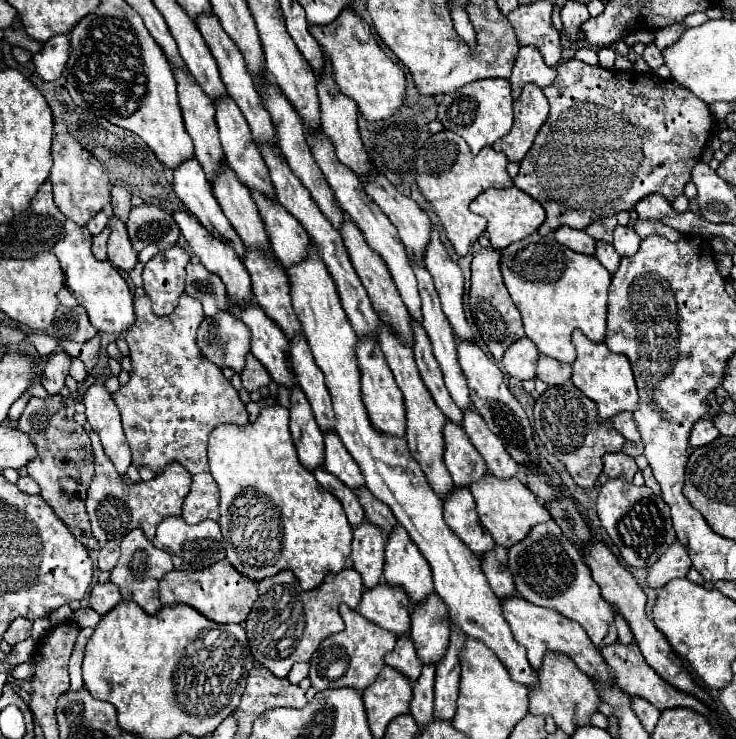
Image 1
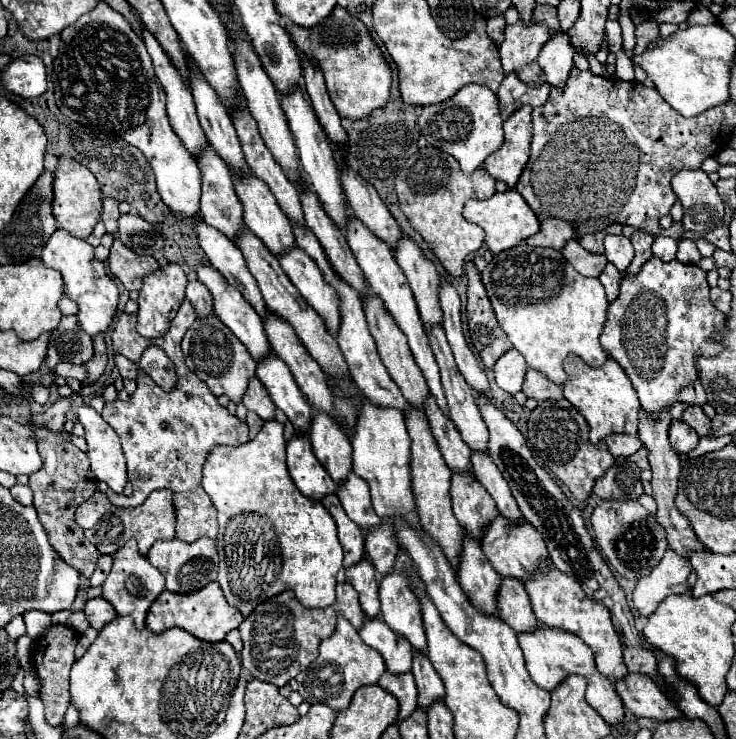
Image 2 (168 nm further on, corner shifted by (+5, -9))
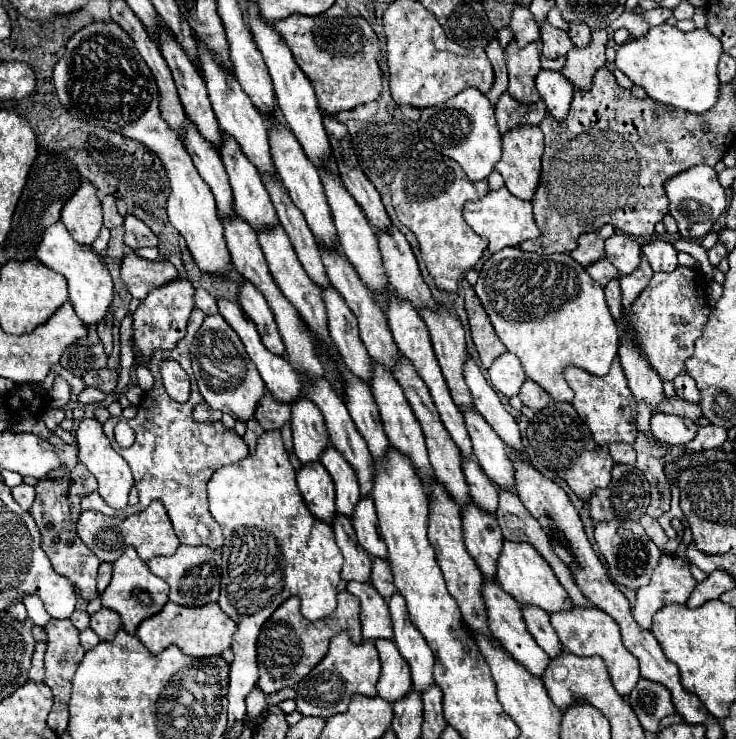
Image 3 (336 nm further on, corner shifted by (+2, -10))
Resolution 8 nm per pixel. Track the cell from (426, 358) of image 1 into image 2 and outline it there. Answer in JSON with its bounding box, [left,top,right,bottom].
[427,399,471,473]

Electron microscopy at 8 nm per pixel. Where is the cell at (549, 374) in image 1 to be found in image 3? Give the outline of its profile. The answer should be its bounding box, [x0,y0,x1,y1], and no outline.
[520,380,550,410]

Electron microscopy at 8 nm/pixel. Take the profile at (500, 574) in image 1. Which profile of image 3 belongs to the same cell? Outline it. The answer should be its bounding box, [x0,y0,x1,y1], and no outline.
[522,604,562,656]

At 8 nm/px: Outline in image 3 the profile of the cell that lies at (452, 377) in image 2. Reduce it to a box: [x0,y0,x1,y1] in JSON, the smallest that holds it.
[462,410,514,490]

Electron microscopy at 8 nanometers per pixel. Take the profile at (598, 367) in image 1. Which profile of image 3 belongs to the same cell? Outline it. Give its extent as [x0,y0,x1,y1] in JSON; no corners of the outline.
[564,358,638,446]

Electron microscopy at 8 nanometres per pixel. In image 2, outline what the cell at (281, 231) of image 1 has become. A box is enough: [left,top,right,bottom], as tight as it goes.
[279,249,339,337]

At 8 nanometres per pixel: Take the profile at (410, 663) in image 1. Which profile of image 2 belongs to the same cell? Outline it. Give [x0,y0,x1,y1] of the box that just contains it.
[379,673,417,721]

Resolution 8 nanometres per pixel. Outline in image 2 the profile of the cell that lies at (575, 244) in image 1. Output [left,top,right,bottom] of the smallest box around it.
[563,241,607,277]

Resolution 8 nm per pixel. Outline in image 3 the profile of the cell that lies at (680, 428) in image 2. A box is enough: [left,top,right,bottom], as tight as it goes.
[650,414,698,444]

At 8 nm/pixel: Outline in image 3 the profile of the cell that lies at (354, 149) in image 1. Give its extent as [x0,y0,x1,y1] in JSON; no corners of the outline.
[376,224,436,308]

